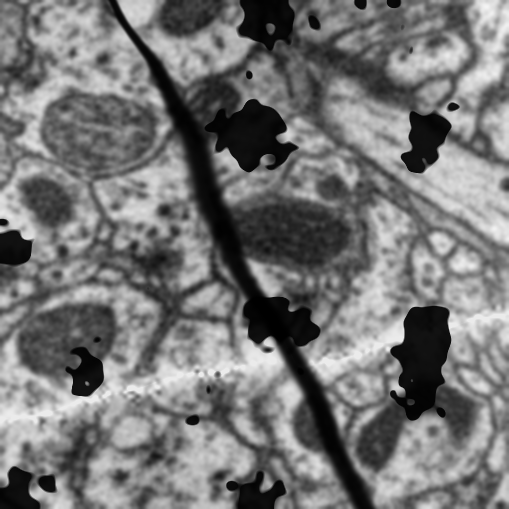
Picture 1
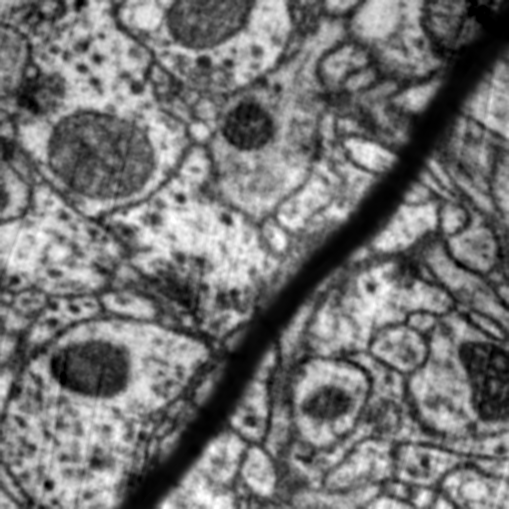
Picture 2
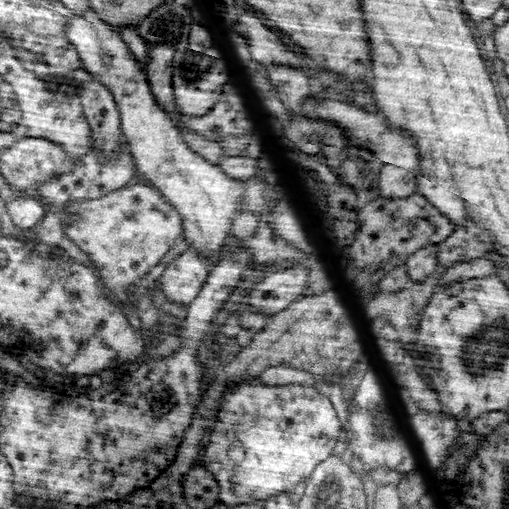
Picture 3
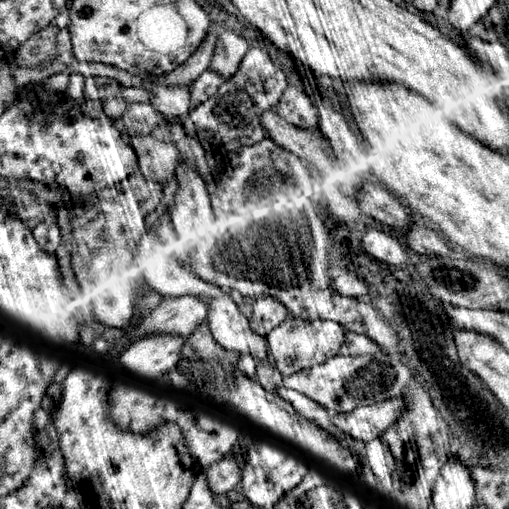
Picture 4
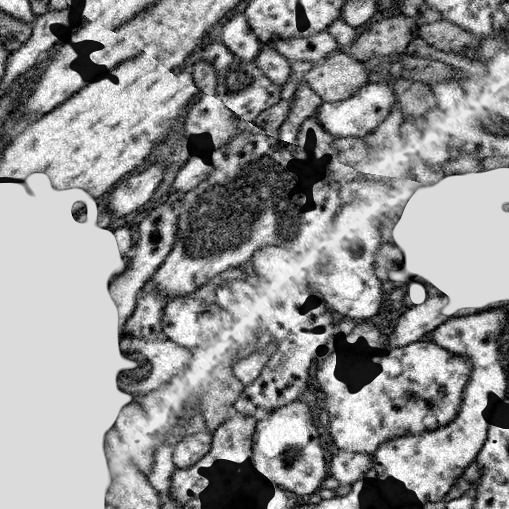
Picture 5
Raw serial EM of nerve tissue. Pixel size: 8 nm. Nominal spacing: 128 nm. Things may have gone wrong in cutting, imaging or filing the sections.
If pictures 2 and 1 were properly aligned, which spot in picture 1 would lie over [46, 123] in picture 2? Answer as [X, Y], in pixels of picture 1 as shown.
[43, 102]

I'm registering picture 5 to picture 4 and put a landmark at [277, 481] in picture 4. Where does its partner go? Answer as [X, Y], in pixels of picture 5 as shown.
[279, 480]

